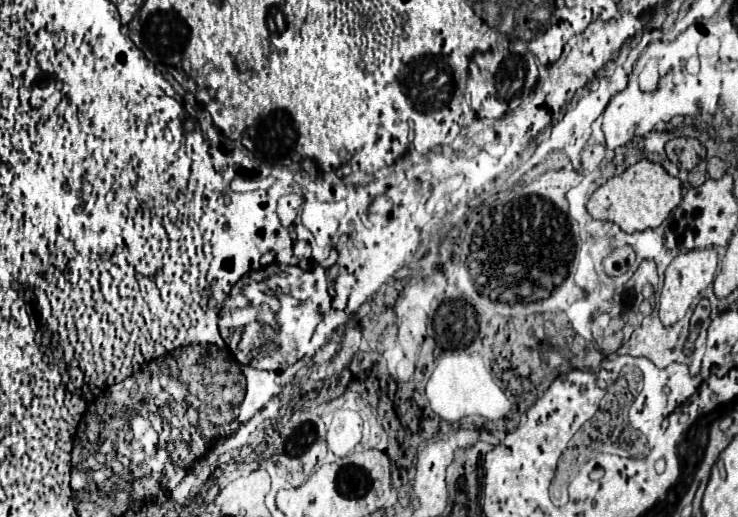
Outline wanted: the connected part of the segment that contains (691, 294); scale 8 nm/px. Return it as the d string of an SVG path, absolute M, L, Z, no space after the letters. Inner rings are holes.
M696 249L696 251L680 253L668 265L662 295L660 295L660 309L658 309L662 325L666 325L666 327L674 325L676 321L680 321L684 317L684 313L692 305L692 301L700 295L700 291L704 291L714 281L716 269L718 269L718 255L714 249Z

